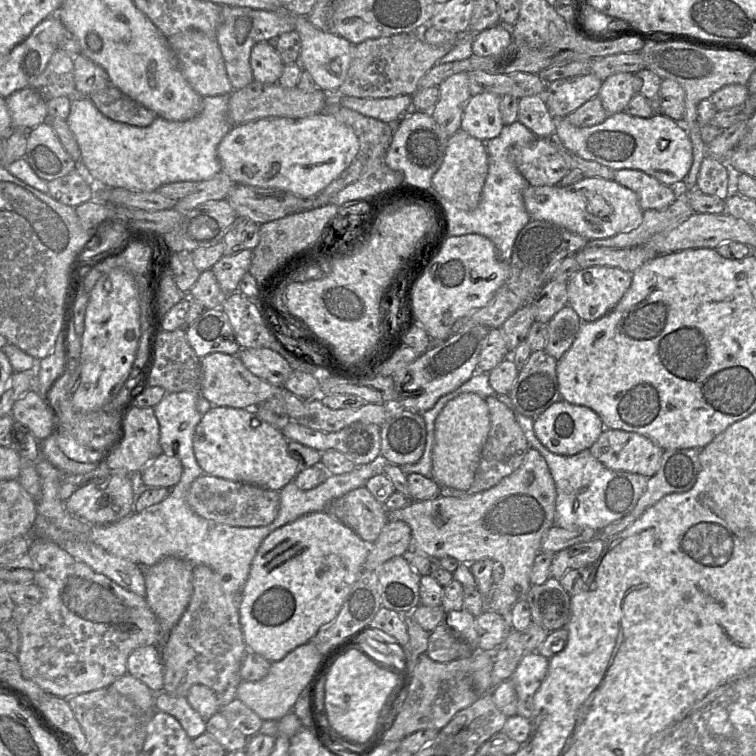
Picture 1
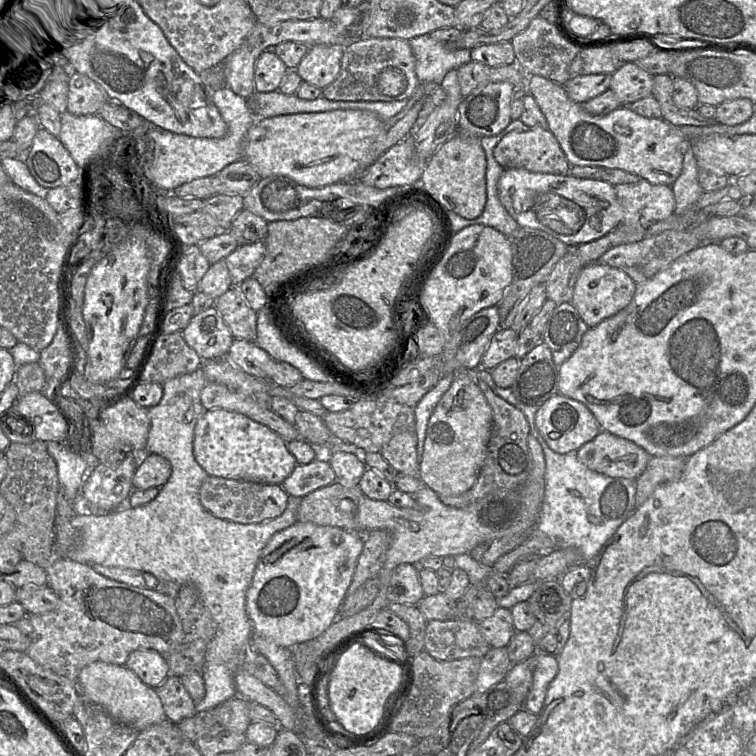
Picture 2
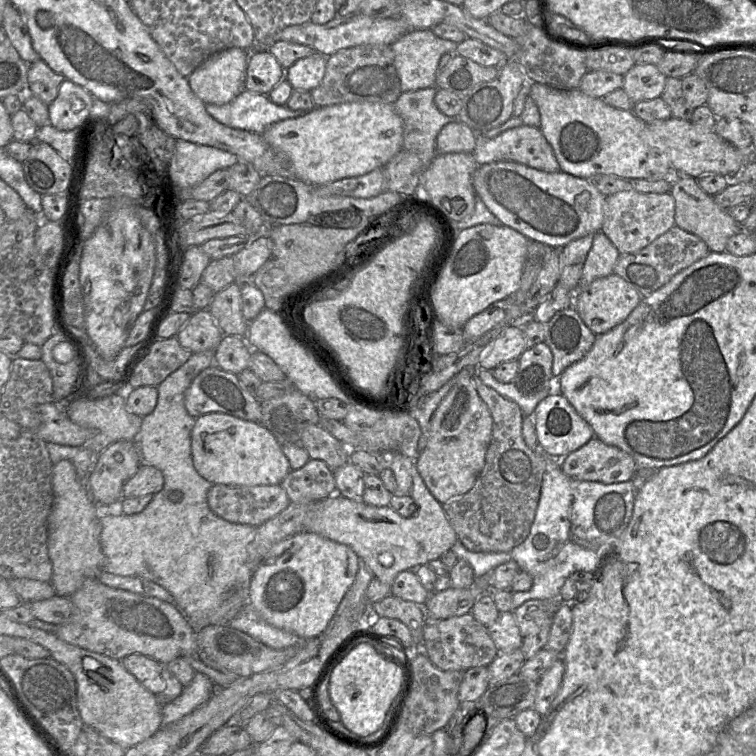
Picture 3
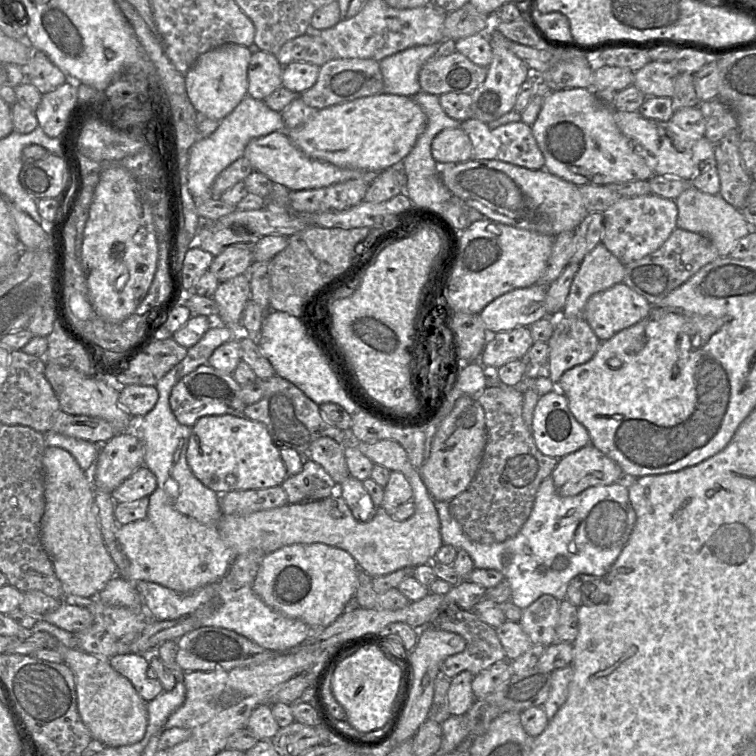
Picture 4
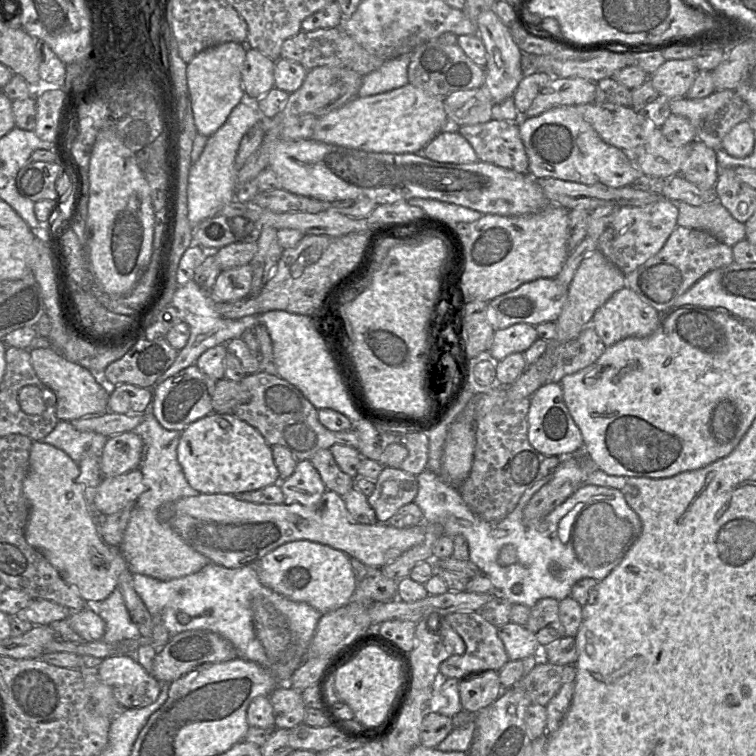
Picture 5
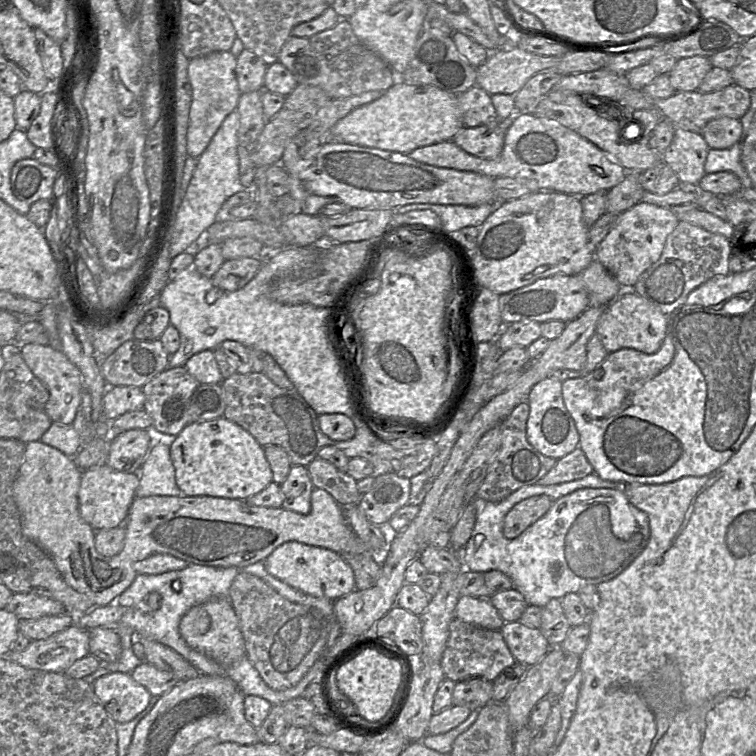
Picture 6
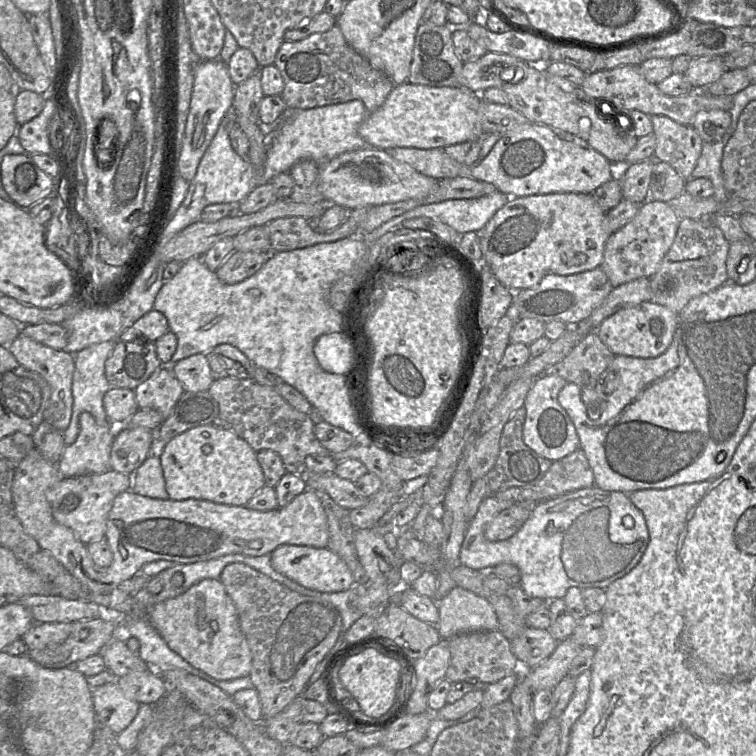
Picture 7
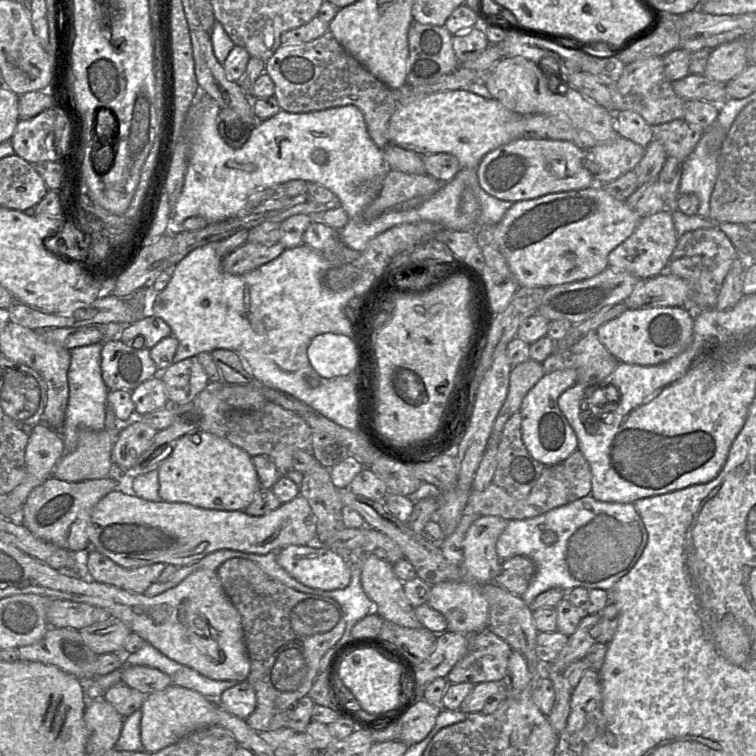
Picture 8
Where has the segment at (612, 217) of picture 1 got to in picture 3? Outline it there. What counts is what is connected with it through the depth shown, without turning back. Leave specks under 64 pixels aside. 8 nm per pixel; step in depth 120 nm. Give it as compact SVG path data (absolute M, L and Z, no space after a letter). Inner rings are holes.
M498 161L478 165L472 184L476 196L501 224L520 232L529 240L561 249L573 240L601 231L606 196L590 179L562 171L544 172L512 161Z

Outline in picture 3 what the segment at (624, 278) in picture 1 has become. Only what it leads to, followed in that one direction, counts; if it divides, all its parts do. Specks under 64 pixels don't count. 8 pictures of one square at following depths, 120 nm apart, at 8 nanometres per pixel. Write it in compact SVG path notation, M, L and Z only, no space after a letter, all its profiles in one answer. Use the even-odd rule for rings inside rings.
M612 273L582 286L573 294L574 308L586 326L600 335L622 323L641 301L640 293L619 275Z

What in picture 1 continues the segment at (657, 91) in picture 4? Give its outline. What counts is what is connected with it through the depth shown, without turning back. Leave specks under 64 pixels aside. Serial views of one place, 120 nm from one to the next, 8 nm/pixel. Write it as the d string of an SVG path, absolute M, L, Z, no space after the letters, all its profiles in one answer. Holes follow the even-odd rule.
M619 72L607 77L598 97L608 116L622 112L642 87L642 80L634 73Z

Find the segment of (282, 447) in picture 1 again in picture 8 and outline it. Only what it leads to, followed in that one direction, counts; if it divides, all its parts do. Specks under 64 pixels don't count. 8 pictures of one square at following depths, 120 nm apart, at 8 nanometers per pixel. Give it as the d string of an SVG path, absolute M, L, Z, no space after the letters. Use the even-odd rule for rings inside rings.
M200 429L175 441L171 453L158 468L158 479L161 500L217 510L244 510L260 488L252 457L245 450Z

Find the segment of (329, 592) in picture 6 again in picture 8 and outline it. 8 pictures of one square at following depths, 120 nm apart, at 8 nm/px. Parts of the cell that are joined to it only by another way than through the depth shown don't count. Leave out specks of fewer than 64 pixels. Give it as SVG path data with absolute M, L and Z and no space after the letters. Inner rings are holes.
M317 542L289 545L277 552L277 561L293 578L313 589L344 589L351 581L347 557Z

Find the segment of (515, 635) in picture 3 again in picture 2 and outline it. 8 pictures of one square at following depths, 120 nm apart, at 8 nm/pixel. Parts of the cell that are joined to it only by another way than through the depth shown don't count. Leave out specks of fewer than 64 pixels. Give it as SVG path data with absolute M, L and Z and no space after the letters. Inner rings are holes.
M501 607L491 617L479 622L479 628L491 648L507 647L516 633L511 610Z

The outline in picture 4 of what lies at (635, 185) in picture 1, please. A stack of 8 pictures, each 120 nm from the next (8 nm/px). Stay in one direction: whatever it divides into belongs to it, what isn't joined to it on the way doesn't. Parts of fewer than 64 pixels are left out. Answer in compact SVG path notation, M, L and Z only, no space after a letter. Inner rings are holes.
M655 194L622 197L604 215L601 243L623 265L642 259L659 249L677 228L678 207L672 199Z

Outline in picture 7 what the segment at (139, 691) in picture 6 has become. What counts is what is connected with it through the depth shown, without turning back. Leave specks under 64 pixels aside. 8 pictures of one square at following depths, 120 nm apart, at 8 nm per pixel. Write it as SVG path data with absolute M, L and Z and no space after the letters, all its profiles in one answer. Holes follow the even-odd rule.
M114 681L93 689L96 723L103 723L116 735L122 732L137 715L140 704L125 697Z

